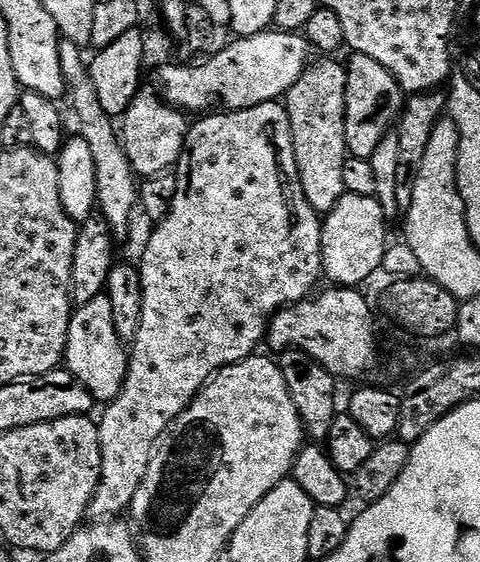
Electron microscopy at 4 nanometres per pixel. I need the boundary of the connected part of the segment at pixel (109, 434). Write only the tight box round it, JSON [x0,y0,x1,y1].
[88,100,323,522]

